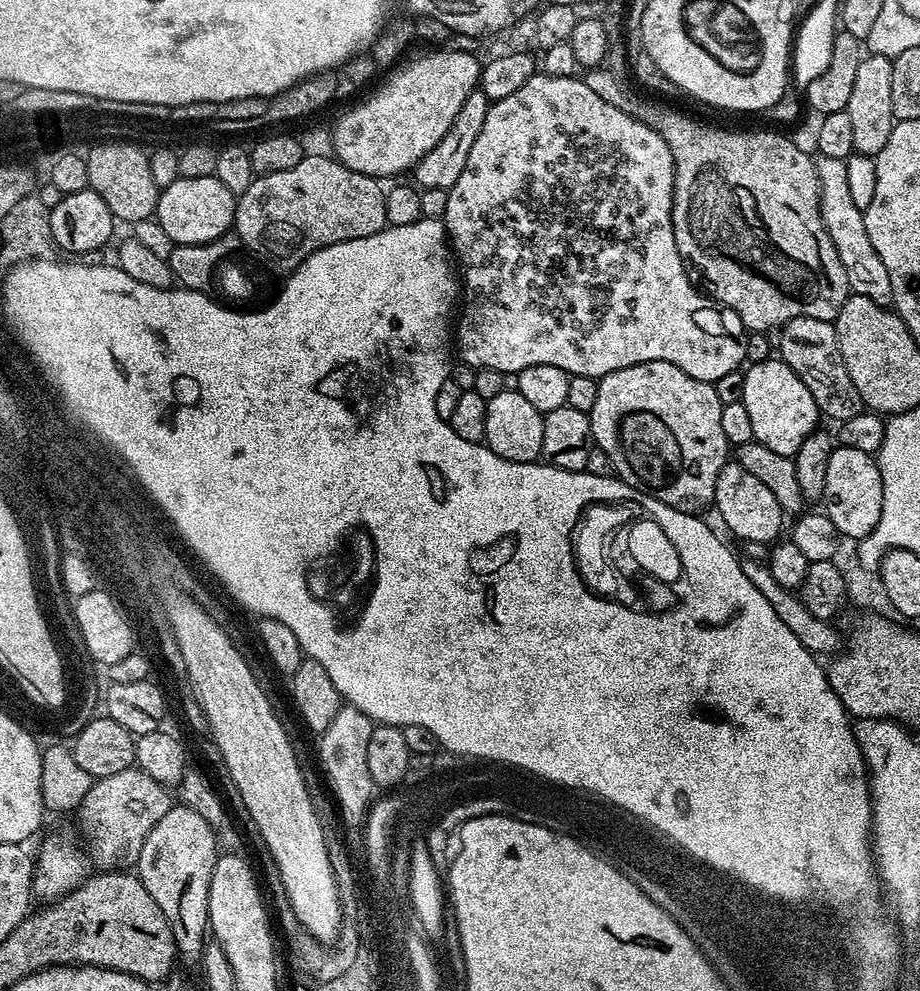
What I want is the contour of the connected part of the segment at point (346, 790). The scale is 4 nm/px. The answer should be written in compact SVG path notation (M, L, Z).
M344 704L319 739L321 740L320 762L329 780L327 783L332 798L343 823L350 830L356 826L361 827L365 823L376 794L376 787L370 778L366 761L370 734L373 733L374 728L374 722L364 712L352 705Z

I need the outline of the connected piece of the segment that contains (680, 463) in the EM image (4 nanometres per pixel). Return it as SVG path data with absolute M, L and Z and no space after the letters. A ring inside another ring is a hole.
M655 360L638 366L626 366L626 370L614 370L599 377L598 399L590 413L592 439L610 458L613 473L640 492L674 504L683 512L703 513L703 508L716 498L718 474L722 474L730 460L730 445L722 434L722 406L715 383L707 384L698 378L690 378L686 370L678 370L670 362Z

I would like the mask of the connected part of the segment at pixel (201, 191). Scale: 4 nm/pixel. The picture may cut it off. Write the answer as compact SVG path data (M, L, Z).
M216 176L186 178L170 182L160 193L156 203L155 220L162 230L170 234L173 244L209 244L214 238L224 236L236 219L237 197Z

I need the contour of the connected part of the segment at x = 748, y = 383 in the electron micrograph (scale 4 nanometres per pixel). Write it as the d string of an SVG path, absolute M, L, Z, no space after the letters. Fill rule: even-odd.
M769 358L753 364L744 372L743 402L746 411L750 413L750 422L754 426L754 440L762 446L770 446L770 450L774 450L774 454L795 457L802 442L806 442L810 433L817 431L819 424L816 423L821 423L822 420L810 390L806 390L806 382L802 382L802 378L798 378L798 374L794 374L794 370L790 370L790 366L786 366L784 361L779 358Z

